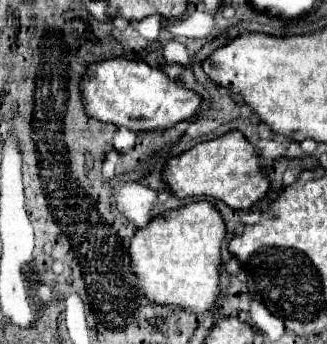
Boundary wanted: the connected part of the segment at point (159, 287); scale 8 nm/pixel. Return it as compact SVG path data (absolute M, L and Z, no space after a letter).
M205 199L155 217L135 233L129 247L141 291L159 305L177 305L193 313L211 311L221 291L221 243L225 233L225 221L219 209Z

